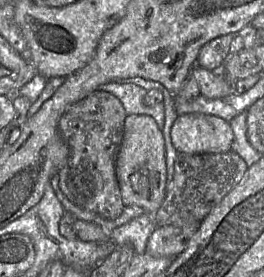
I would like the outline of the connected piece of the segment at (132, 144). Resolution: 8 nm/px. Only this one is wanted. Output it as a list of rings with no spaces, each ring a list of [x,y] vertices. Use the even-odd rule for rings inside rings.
[[[126,116],[123,139],[116,155],[116,177],[123,204],[140,207],[148,216],[154,216],[166,195],[167,172],[163,132],[151,116]]]

